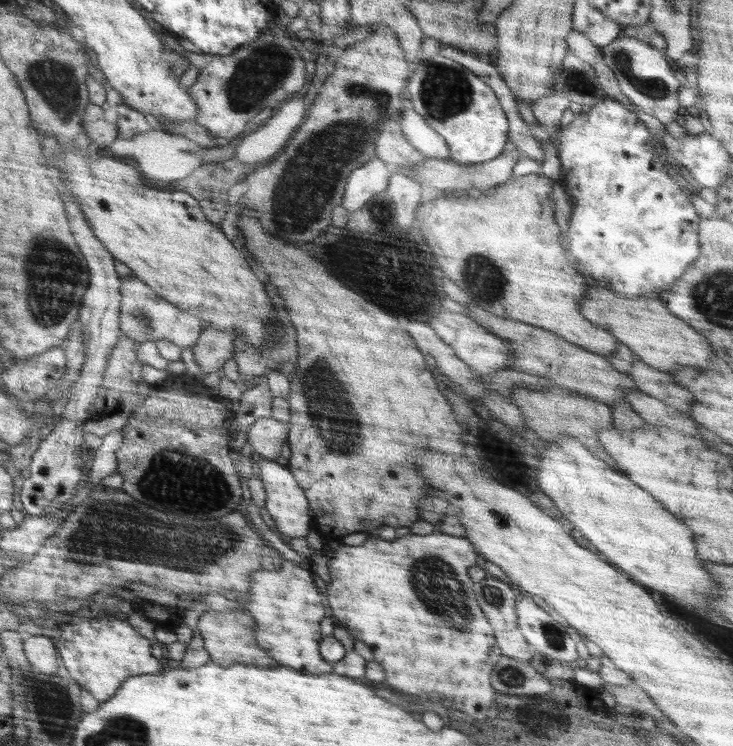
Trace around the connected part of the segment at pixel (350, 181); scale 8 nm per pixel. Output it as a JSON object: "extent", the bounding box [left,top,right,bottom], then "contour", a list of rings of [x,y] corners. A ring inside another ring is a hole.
{"extent":[341,157,393,212],"contour":[[[375,157],[353,170],[347,178],[341,205],[349,212],[360,210],[373,196],[385,191],[393,169]]]}

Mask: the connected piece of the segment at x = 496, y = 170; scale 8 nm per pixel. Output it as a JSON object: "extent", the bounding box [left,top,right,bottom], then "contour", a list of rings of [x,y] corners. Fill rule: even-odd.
{"extent":[405,141,524,193],"contour":[[[508,141],[505,149],[496,158],[486,162],[464,165],[452,159],[442,160],[426,157],[421,163],[405,170],[411,171],[411,176],[422,186],[422,189],[428,186],[444,191],[460,189],[482,193],[513,178],[512,168],[520,156],[524,156],[522,151]]]}

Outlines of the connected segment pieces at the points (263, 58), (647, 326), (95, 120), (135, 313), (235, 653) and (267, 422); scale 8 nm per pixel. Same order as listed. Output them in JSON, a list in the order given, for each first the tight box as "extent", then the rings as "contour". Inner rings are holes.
[{"extent":[160,16,304,144],"contour":[[[279,16],[253,42],[246,42],[232,55],[214,56],[186,51],[174,35],[160,34],[169,52],[190,60],[200,69],[195,83],[188,89],[197,102],[198,114],[194,123],[207,128],[218,137],[218,144],[227,144],[243,132],[244,126],[263,110],[273,112],[280,104],[304,86],[304,59],[297,51],[297,36],[286,36]]]},{"extent":[580,284,716,372],"contour":[[[600,284],[588,288],[586,300],[582,300],[580,314],[595,325],[610,331],[618,341],[630,347],[639,360],[652,368],[674,372],[686,367],[709,367],[709,358],[716,357],[707,338],[700,336],[687,322],[674,316],[660,298],[650,296],[618,298],[618,294],[606,290]]]},{"extent":[82,103,118,152],"contour":[[[88,103],[82,126],[87,137],[96,144],[100,152],[106,151],[114,139],[118,138],[117,124],[106,122],[102,107],[96,104]]]},{"extent":[119,274,204,349],"contour":[[[133,274],[121,277],[120,281],[120,318],[119,329],[128,338],[141,343],[167,340],[182,349],[192,349],[204,332],[204,322],[197,315],[192,315],[160,298],[145,282]]]},{"extent":[198,608,280,667],"contour":[[[242,608],[226,612],[202,610],[198,620],[198,628],[210,661],[218,662],[222,666],[231,666],[234,663],[254,664],[261,667],[278,666],[280,663],[259,647],[252,632],[254,627],[255,620]]]},{"extent":[247,416,289,461],"contour":[[[271,416],[253,422],[247,430],[247,442],[264,460],[276,461],[281,456],[282,444],[289,434],[289,423]]]}]

